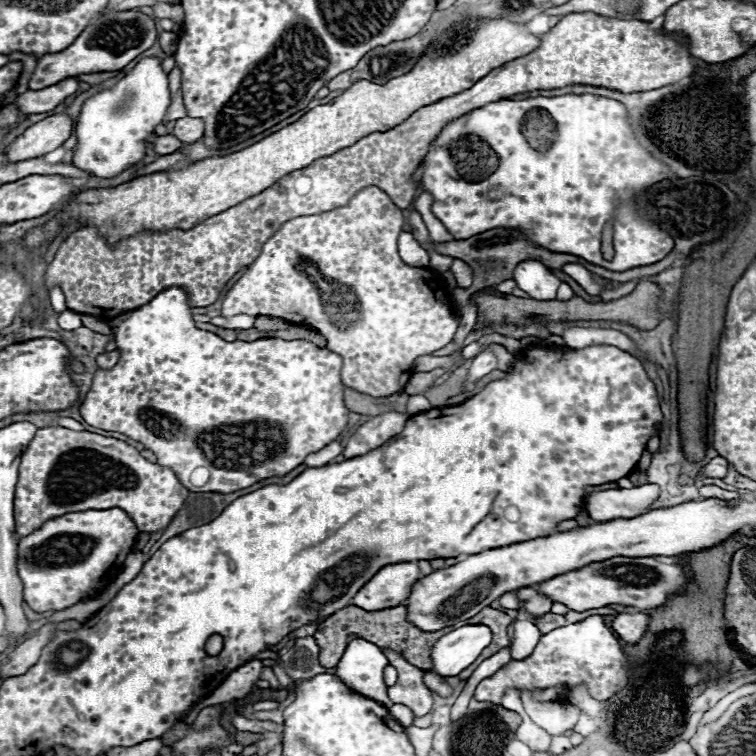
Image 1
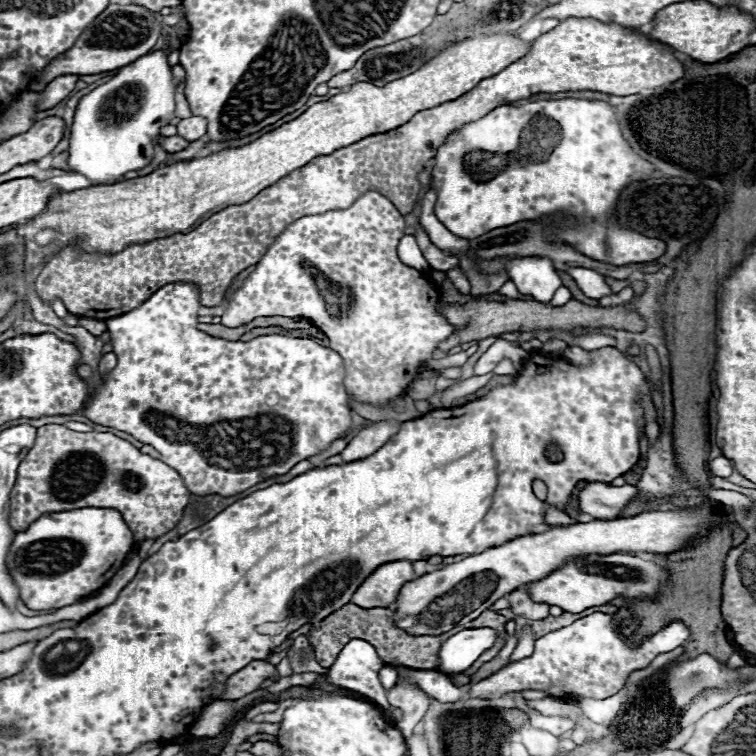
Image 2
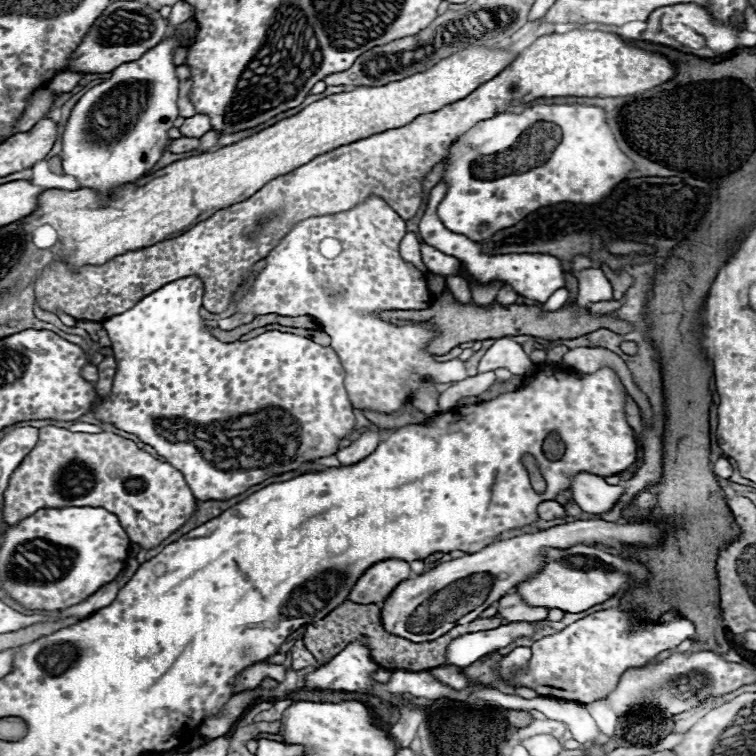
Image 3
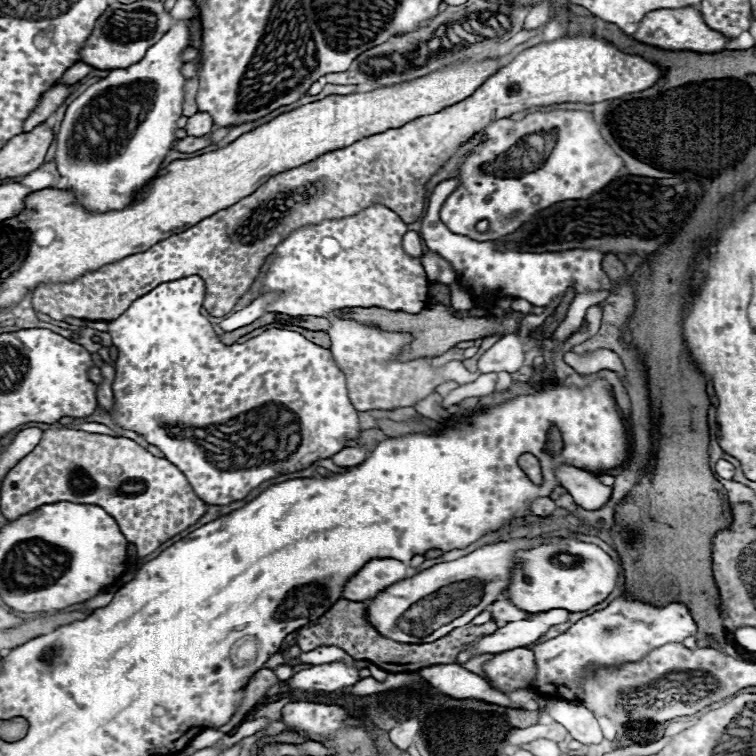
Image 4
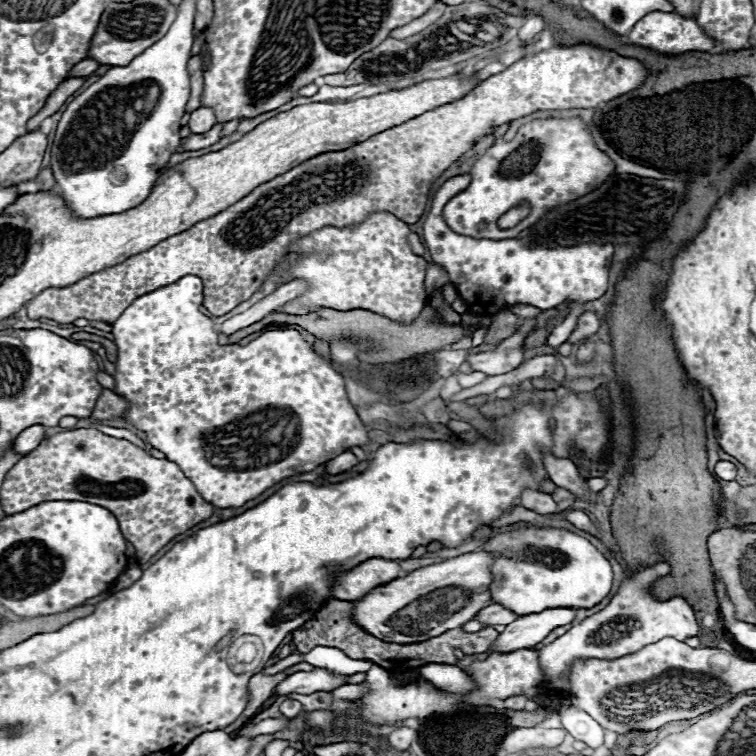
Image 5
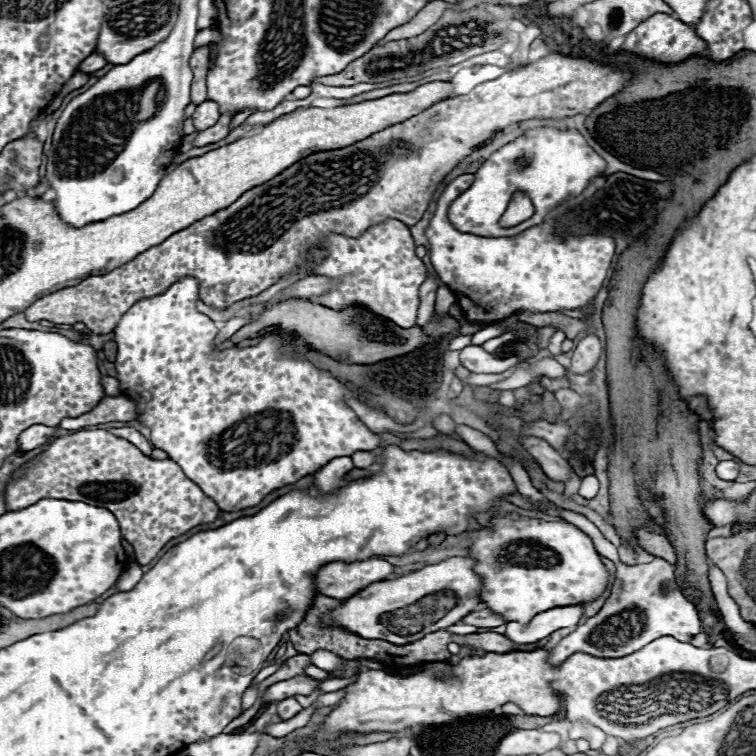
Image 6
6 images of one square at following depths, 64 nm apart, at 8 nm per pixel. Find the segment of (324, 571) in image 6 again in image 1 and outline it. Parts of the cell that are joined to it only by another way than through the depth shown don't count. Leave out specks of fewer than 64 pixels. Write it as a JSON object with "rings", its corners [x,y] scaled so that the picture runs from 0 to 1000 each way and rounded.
{"rings":[[[550,743],[508,749],[487,772],[481,772],[481,778],[476,778],[463,799],[487,810],[521,804],[542,788],[550,767],[556,767],[556,751]]]}

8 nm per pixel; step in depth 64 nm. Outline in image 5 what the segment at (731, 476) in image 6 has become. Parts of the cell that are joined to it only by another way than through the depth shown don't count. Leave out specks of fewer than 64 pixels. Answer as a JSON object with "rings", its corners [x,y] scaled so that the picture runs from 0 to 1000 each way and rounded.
{"rings":[[[952,608],[952,611],[947,614],[947,630],[950,630],[952,635],[971,635],[971,630],[974,630],[974,616],[971,616],[968,611]]]}

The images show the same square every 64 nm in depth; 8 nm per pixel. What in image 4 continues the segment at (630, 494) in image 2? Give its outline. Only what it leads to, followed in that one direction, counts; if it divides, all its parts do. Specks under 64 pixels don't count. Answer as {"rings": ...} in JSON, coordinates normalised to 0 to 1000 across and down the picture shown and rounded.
{"rings":[[[741,616],[735,622],[738,638],[757,653],[759,664],[772,675],[794,675],[810,656],[810,643],[799,643],[783,624],[757,616]]]}

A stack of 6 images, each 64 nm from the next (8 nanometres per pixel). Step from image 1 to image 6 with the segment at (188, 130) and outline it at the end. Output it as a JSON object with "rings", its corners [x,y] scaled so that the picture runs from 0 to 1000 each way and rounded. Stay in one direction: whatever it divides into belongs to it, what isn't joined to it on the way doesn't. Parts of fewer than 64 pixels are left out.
{"rings":[[[270,135],[265,140],[259,140],[257,151],[254,151],[254,161],[257,161],[257,169],[259,175],[267,175],[270,169],[278,169],[288,161],[291,156],[291,148],[288,148],[288,138],[286,135]]]}

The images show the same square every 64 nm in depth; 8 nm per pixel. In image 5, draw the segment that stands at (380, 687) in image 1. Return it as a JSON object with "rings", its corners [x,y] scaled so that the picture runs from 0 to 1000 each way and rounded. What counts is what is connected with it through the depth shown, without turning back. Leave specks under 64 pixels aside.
{"rings":[[[415,884],[410,889],[392,889],[365,907],[368,921],[381,918],[413,918],[413,915],[439,915],[447,907],[460,905],[460,894],[434,889],[429,884]]]}

